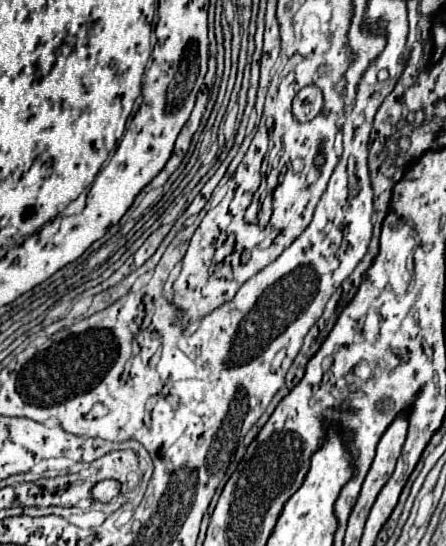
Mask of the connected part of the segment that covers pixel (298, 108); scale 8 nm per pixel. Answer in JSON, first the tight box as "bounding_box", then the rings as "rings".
{"bounding_box":[292,85,324,121],"rings":[[[316,85],[304,87],[292,101],[292,113],[298,117],[298,121],[310,121],[322,111],[324,99]]]}

